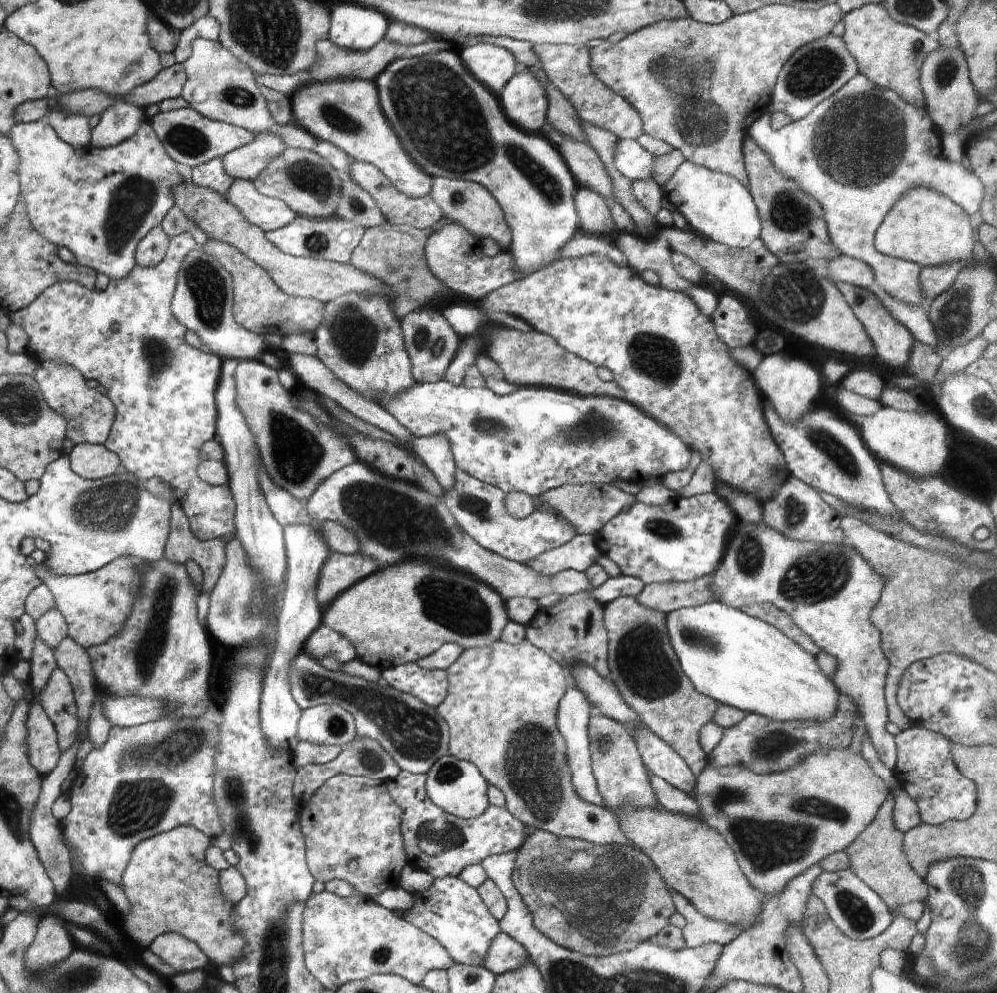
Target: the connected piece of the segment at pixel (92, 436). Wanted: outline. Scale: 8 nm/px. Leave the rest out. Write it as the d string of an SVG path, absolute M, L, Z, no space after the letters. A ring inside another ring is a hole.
M54 360L37 364L33 377L38 382L48 406L69 424L67 434L72 444L105 444L109 433L112 432L114 422L114 405L105 394L98 392L94 388L94 384L89 383L78 370L74 370L68 364L60 366Z

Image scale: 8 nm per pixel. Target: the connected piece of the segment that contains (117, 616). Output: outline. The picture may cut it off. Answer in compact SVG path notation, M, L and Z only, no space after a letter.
M130 557L117 558L95 572L78 576L58 576L39 564L36 564L36 570L38 578L42 578L54 596L56 609L62 613L68 626L69 637L85 648L104 644L126 626L130 610L134 610L134 596L142 586Z

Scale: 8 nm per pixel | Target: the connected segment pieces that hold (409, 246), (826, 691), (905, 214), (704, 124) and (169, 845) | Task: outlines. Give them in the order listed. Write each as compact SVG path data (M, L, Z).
M442 217L434 226L422 230L412 228L410 225L398 226L382 223L380 226L367 229L359 245L353 250L352 263L358 270L380 278L392 288L394 314L398 316L398 320L409 312L428 307L432 303L432 296L441 296L452 299L453 302L462 302L475 307L480 302L467 300L466 297L453 292L428 270L425 256L426 240L436 228L440 228L442 224L451 223L453 222Z
M706 602L695 607L673 610L666 615L666 628L680 666L693 687L700 693L747 713L756 713L777 721L824 722L838 710L838 696L842 696L830 675L824 674L816 658L800 648L792 638L781 634L759 618L726 603Z
M926 186L910 188L900 202L894 204L890 214L876 230L874 246L878 252L894 258L904 258L920 266L942 266L962 262L966 266L974 260L974 232L962 206L954 204L948 196L938 194Z
M837 3L814 10L768 4L749 13L732 15L720 24L700 23L690 17L662 20L644 26L616 43L606 40L593 45L590 68L598 80L636 108L642 118L644 133L667 142L679 150L685 160L728 174L748 188L742 144L750 126L767 112L782 67L794 50L831 34L843 16Z
M182 825L169 830L168 832L159 833L154 837L145 839L137 846L136 849L133 850L129 866L122 874L122 886L119 887L121 889L120 892L124 893L124 896L128 898L128 912L121 914L116 913L116 910L113 910L113 914L115 914L114 923L122 932L124 932L133 946L138 946L144 949L149 948L156 936L159 936L162 933L176 932L178 934L182 934L182 936L186 936L188 940L196 942L196 944L198 944L198 948L208 956L209 962L214 962L214 964L218 964L219 967L228 966L232 968L232 966L236 964L236 960L240 960L240 958L242 958L242 948L244 948L246 940L244 940L244 936L242 936L240 932L234 932L234 930L232 930L232 918L230 918L230 914L232 914L232 910L234 910L234 904L230 904L230 902L226 902L226 900L224 900L224 896L222 896L222 892L220 892L219 872L208 866L208 863L205 860L206 848L210 848L210 845L210 839L205 834L202 834L200 830L190 825Z

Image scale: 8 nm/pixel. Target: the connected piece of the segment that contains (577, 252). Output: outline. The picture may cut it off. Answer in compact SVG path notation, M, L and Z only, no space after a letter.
M585 232L580 233L562 248L562 258L578 258L596 253L607 256L618 266L627 266L624 254L612 244L605 242L602 237L594 237Z

